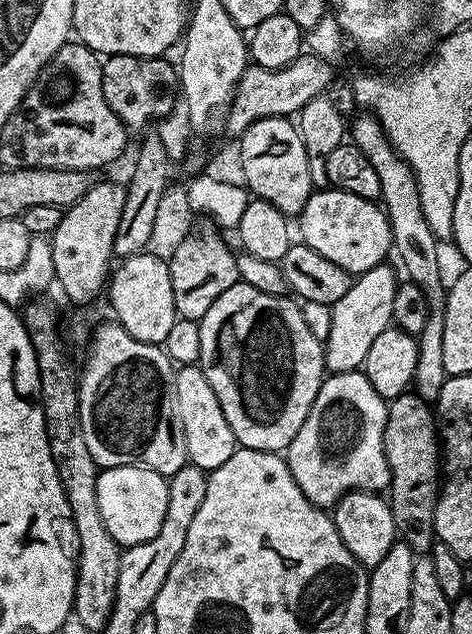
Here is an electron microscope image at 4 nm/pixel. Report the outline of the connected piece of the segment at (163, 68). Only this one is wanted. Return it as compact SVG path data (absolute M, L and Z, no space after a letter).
M110 56L101 64L103 98L107 98L107 106L115 110L126 129L148 129L149 120L160 121L173 111L173 95L179 92L178 69L167 61L152 56Z

